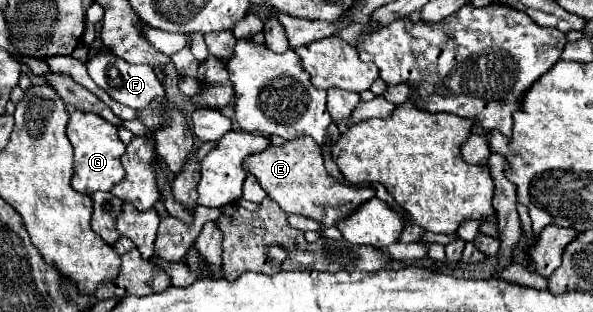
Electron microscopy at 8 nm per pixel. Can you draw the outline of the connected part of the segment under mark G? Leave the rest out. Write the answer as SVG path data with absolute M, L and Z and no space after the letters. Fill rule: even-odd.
M74 110L70 114L66 136L70 144L74 146L74 176L72 176L72 188L82 194L92 194L96 190L108 192L112 186L124 180L124 168L120 158L126 152L126 144L118 138L116 126L110 122L104 122L98 114L88 114L82 110Z

